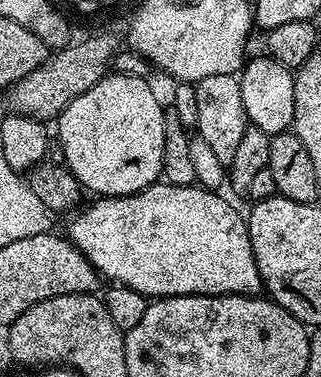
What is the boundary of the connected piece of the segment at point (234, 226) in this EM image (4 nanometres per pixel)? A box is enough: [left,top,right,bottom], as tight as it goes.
[65,182,264,298]

